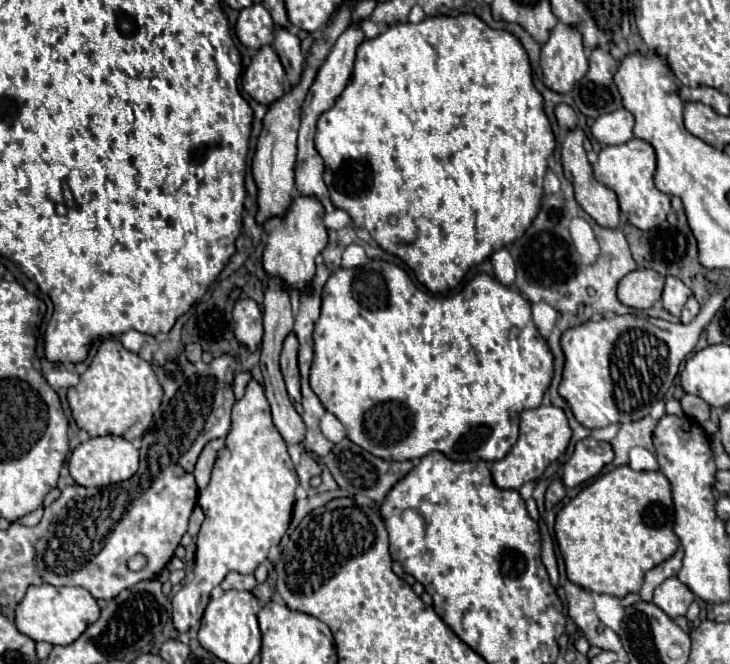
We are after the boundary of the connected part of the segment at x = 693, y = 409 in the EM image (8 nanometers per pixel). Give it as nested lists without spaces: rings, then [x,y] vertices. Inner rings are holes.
[[[684,394],[684,398],[682,398],[680,402],[682,402],[684,414],[686,414],[688,418],[694,418],[696,422],[704,422],[704,420],[710,418],[710,406],[708,406],[700,396]]]

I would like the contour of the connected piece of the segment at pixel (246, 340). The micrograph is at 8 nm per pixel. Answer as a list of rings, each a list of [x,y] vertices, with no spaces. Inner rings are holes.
[[[254,300],[236,302],[234,336],[248,352],[254,352],[260,348],[260,344],[262,344],[262,312]]]

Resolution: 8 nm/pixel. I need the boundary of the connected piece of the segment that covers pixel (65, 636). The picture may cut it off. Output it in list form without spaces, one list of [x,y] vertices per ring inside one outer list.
[[[50,584],[30,586],[22,602],[16,606],[16,626],[34,642],[50,642],[58,646],[72,644],[80,634],[100,618],[100,606],[84,588],[56,588]]]

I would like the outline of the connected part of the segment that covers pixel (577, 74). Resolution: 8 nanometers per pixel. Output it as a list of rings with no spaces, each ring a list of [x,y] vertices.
[[[558,22],[548,42],[542,46],[540,66],[544,84],[560,94],[566,94],[588,72],[588,58],[582,46],[582,34],[568,24]]]

